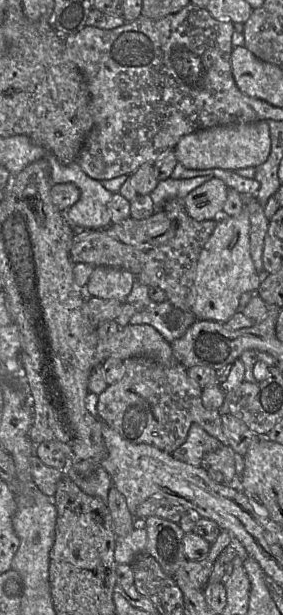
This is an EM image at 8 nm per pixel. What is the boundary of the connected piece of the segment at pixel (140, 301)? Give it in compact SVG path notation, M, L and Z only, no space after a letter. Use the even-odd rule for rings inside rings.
M134 280L132 290L125 301L134 305L137 311L130 318L128 325L150 325L171 344L181 338L197 318L191 311L184 312L168 301L162 303L152 301L148 295L148 287ZM169 315L176 316L178 321L176 328L170 328L167 325L166 318Z

